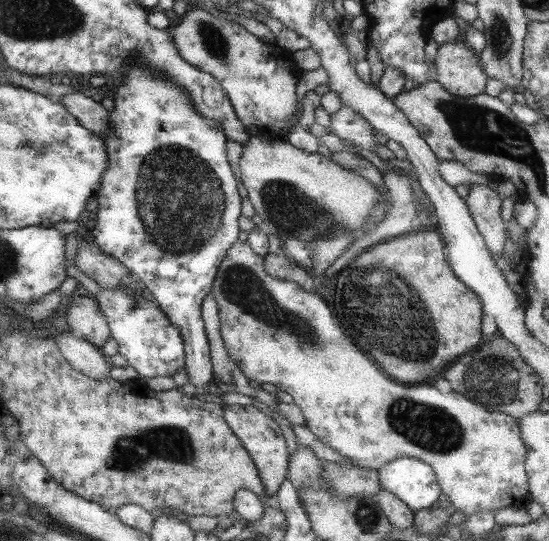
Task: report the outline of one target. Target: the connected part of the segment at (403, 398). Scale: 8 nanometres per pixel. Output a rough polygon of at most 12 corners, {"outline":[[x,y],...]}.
{"outline":[[233,242],[227,357],[351,465],[433,469],[471,516],[523,504],[518,418],[401,386],[327,304]]}

